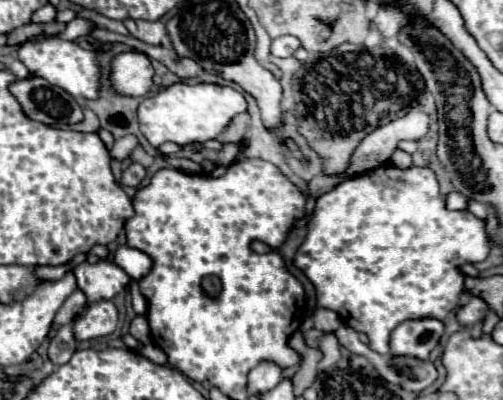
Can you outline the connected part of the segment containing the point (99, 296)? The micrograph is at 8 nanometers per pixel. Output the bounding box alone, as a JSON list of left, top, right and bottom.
[74,262,130,302]

